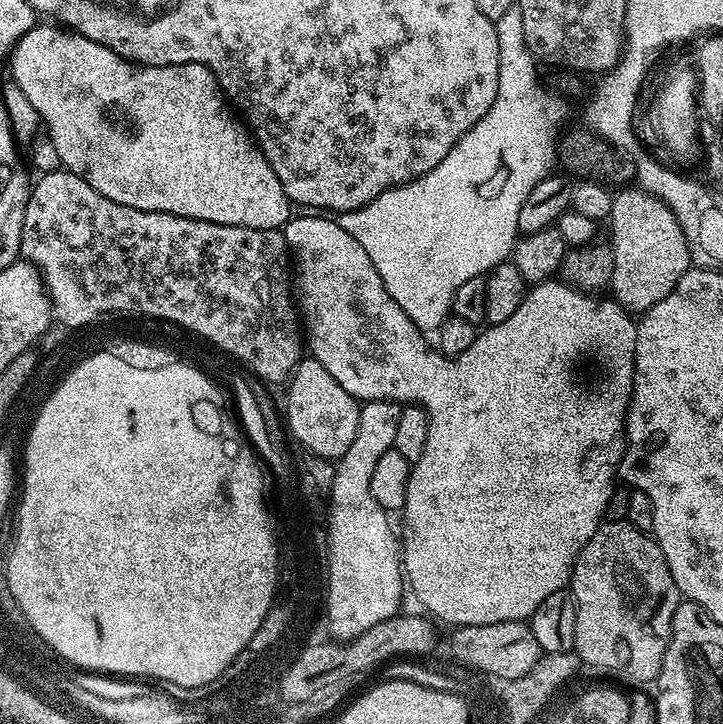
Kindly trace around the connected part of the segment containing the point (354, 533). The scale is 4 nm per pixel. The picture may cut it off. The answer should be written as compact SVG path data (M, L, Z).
M369 400L361 407L358 418L358 434L350 442L350 450L335 461L336 473L330 489L332 495L332 513L326 516L328 532L328 552L332 555L332 596L326 600L328 630L338 634L341 642L362 635L370 626L386 622L386 618L401 611L400 599L406 596L406 577L402 567L402 544L398 532L392 529L389 513L370 494L370 477L374 474L377 463L394 448L394 433L398 431L398 418L401 405L391 400Z

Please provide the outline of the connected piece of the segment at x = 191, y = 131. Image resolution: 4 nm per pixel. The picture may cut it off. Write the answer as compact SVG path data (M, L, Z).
M48 22L37 23L36 27L30 29L17 42L16 49L11 54L10 63L12 63L12 80L20 87L21 94L28 99L29 106L44 119L44 124L48 127L47 139L54 142L54 150L58 150L61 165L78 178L85 180L90 186L94 186L98 194L122 206L130 206L143 212L169 212L175 216L254 230L283 229L284 225L292 219L294 208L286 190L282 190L282 182L278 182L278 174L274 174L270 162L264 156L260 145L256 143L251 131L245 127L241 117L230 107L224 91L220 89L220 83L216 80L216 75L210 69L182 64L170 66L132 64L129 60L124 60L118 54L114 54L114 50L106 50L106 46L98 46L98 42L90 42L90 38L79 36L74 31L53 26Z

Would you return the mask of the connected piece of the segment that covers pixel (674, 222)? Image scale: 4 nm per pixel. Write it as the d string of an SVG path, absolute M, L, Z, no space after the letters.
M625 186L612 197L612 253L614 254L614 274L610 292L615 299L619 300L629 312L633 314L643 314L650 306L662 302L666 294L673 292L678 286L678 278L686 274L689 268L693 267L690 241L687 238L685 228L680 225L678 218L666 206L664 201L656 196L650 195L639 186Z

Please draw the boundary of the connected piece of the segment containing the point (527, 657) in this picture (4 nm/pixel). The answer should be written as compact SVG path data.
M522 620L510 622L490 622L489 624L461 624L453 627L452 632L452 656L460 664L473 668L476 672L485 672L488 676L497 676L497 681L505 682L522 678L522 674L530 674L542 655L537 640L534 638L534 630L531 623Z

